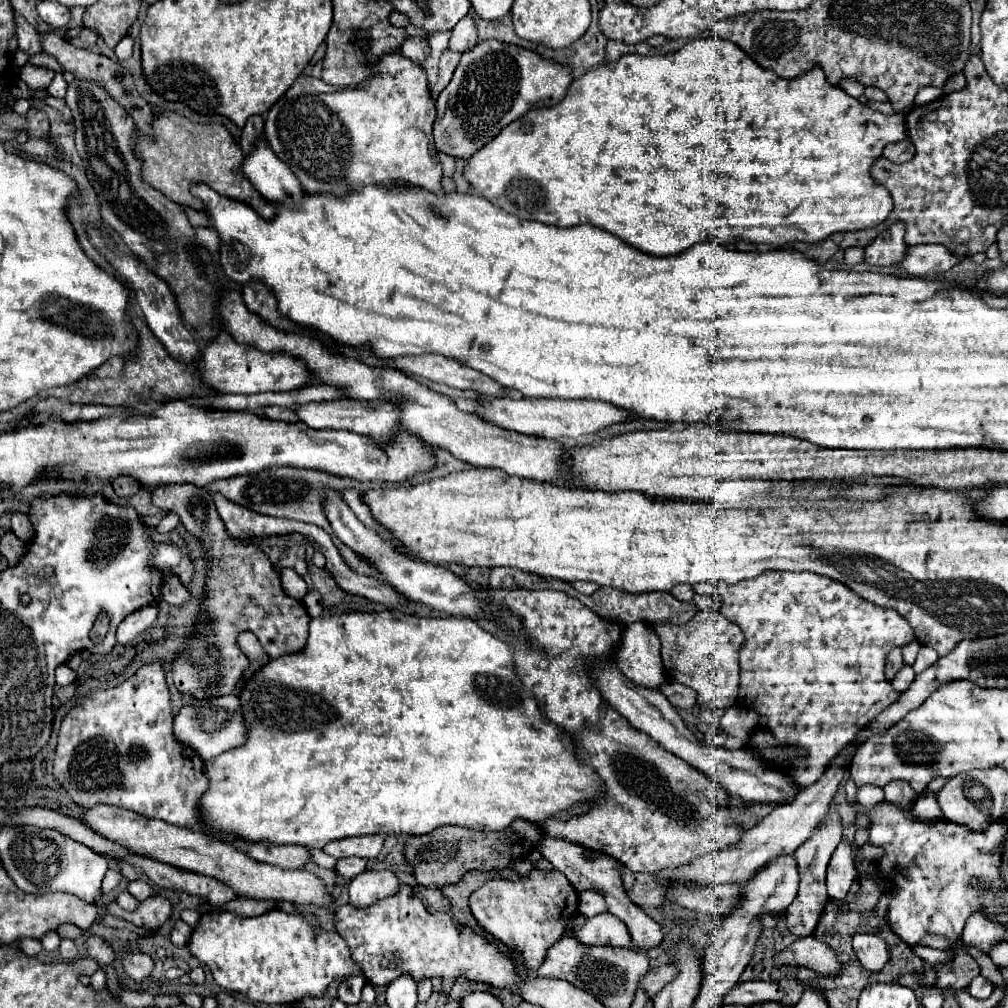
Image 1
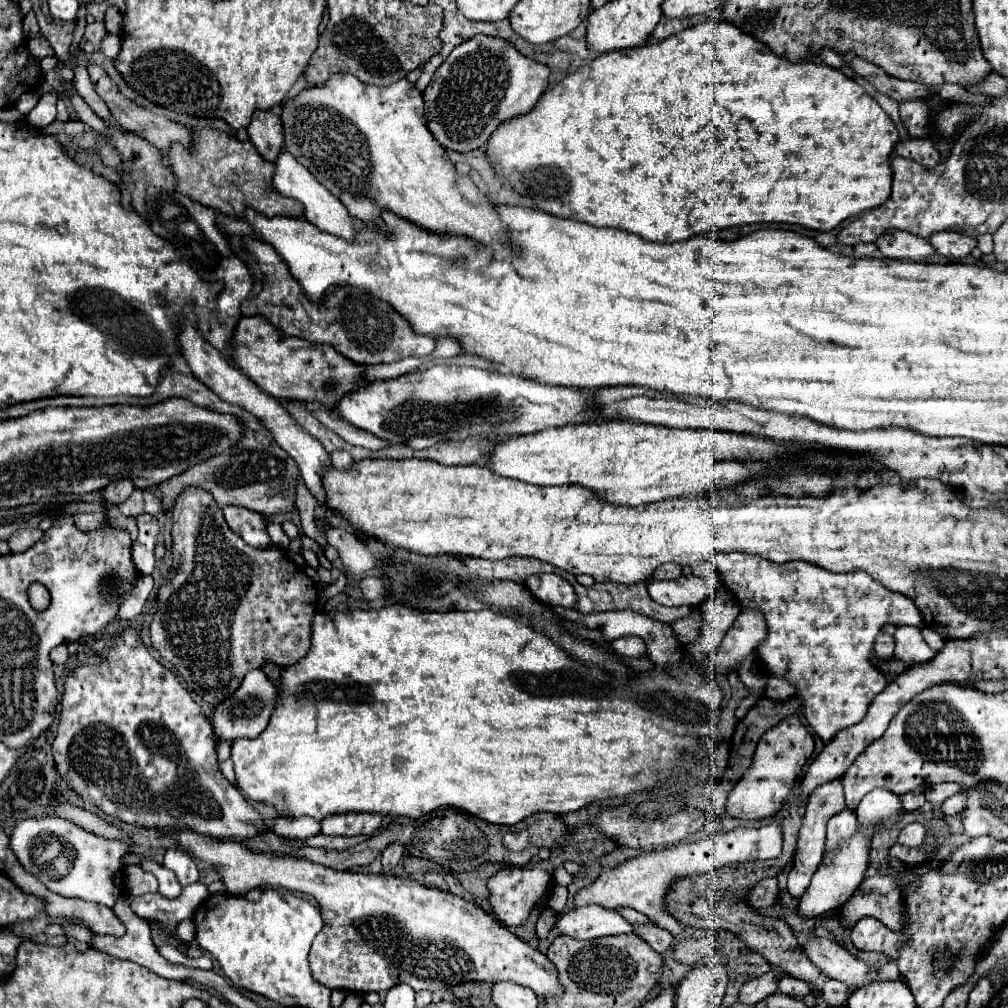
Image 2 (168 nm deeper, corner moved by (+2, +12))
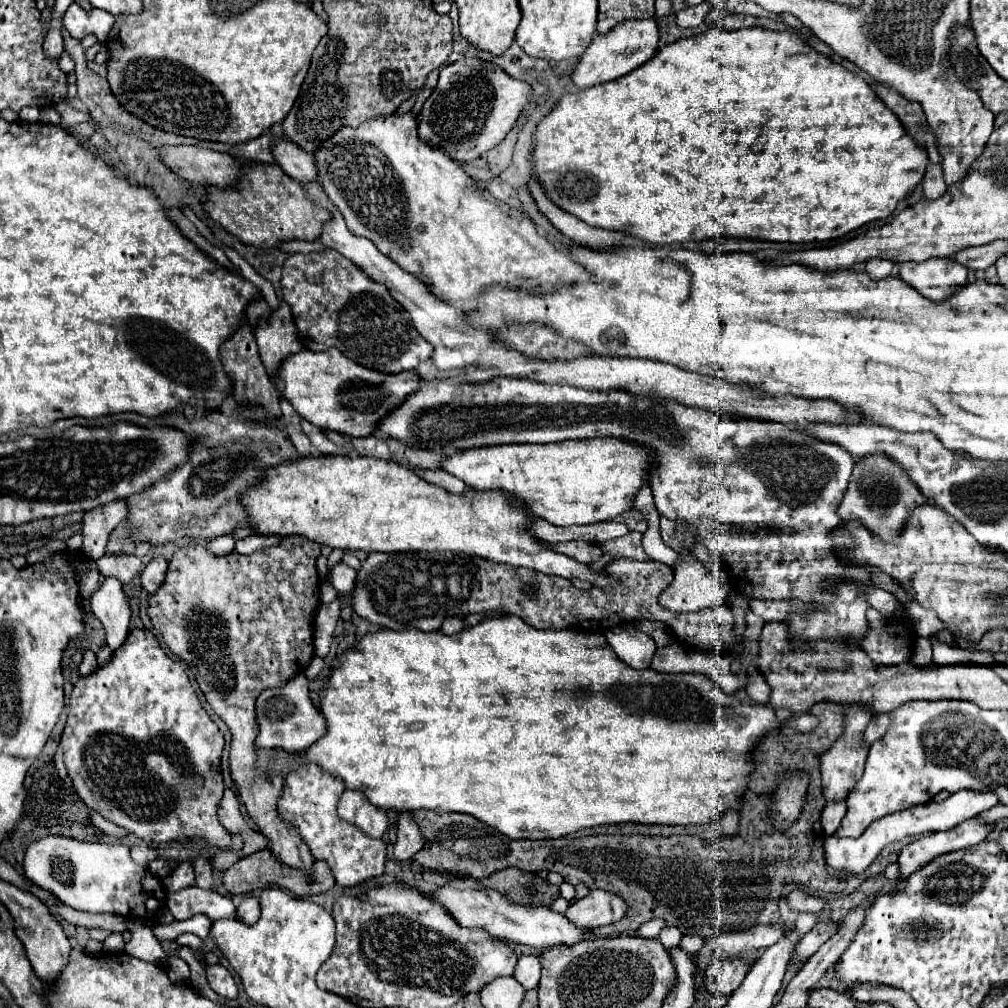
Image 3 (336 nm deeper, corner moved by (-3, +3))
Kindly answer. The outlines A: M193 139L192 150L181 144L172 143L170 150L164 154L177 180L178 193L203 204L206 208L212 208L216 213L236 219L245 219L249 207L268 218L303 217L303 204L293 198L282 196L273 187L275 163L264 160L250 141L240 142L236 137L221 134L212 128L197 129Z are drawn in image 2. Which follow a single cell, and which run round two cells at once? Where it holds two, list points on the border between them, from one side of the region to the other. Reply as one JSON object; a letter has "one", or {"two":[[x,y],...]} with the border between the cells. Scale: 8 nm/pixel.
{"A":"one"}

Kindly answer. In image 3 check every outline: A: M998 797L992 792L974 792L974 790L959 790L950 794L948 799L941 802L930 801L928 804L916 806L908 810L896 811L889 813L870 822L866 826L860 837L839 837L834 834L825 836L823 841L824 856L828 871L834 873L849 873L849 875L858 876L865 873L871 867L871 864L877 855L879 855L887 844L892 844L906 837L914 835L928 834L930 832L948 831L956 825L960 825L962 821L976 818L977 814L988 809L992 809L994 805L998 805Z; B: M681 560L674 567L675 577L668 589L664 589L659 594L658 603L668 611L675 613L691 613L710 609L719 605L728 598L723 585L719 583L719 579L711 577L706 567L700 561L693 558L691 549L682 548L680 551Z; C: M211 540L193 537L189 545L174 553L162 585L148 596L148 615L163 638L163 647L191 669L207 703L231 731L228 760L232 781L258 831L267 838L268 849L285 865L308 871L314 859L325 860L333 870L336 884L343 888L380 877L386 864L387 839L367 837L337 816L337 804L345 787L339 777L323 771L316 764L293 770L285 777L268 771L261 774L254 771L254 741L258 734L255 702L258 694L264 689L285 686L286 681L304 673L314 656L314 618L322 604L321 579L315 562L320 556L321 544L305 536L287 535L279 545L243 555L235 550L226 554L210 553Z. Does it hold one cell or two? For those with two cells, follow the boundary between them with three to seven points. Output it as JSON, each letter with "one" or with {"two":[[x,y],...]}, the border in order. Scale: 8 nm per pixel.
{"A":"one","B":"one","C":{"two":[[284,777],[282,795],[277,802],[278,812],[299,829],[300,836],[314,858]]}}

